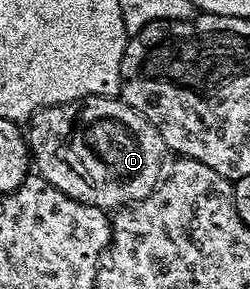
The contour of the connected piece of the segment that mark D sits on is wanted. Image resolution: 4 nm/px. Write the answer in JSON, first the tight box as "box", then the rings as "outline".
{"box":[28,94,168,212],"outline":[[[90,94],[86,98],[80,98],[77,102],[63,102],[60,106],[46,106],[44,109],[36,111],[28,119],[28,145],[32,166],[36,171],[37,177],[48,180],[48,184],[52,184],[52,188],[60,188],[60,192],[64,192],[64,196],[68,196],[72,200],[80,200],[89,206],[99,206],[107,212],[114,212],[119,208],[132,206],[134,203],[147,198],[158,186],[158,183],[162,181],[164,177],[162,161],[168,157],[168,151],[164,140],[160,136],[160,132],[156,132],[156,128],[152,128],[152,124],[148,124],[148,120],[144,120],[144,116],[140,116],[140,112],[136,112],[136,108],[132,108],[127,102],[123,102],[121,97],[105,98],[95,94]]]}

